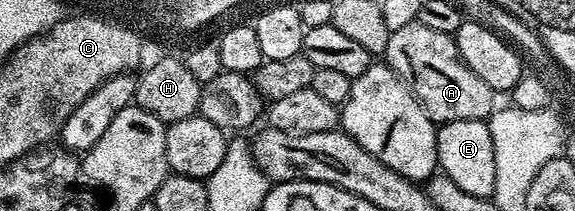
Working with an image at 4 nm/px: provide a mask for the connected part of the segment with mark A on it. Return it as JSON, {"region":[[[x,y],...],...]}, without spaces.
{"region":[[[418,22],[406,24],[390,33],[383,58],[398,78],[408,83],[434,124],[476,118],[485,120],[495,109],[494,90],[487,88],[487,84],[467,68],[459,56],[456,41],[450,35],[423,28]]]}

